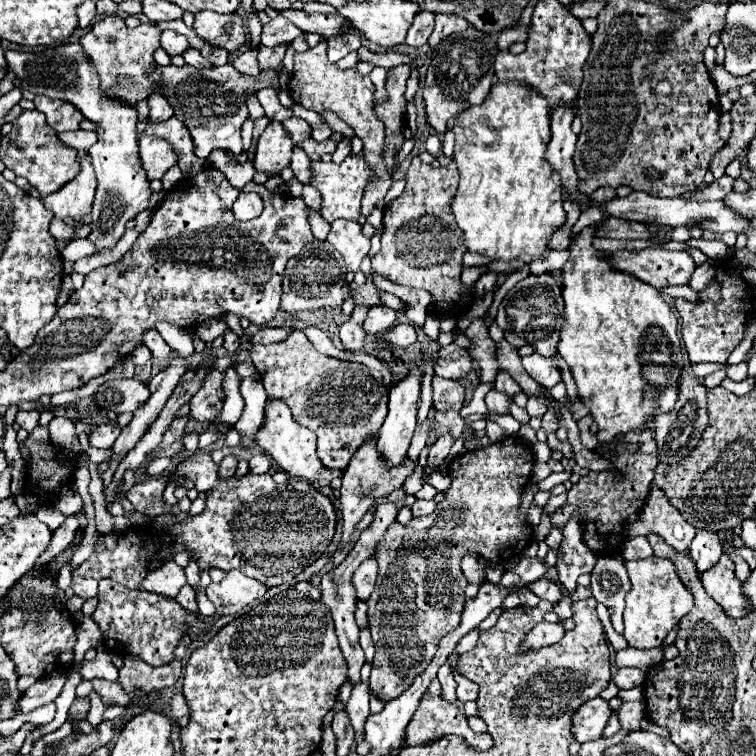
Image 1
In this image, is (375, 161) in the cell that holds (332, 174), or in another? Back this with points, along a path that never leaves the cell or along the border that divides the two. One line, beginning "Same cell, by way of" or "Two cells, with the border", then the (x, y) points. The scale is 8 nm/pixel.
Two cells, with the border (361, 154), (367, 160), (374, 174), (374, 180), (367, 184), (367, 188), (364, 189), (363, 201), (361, 202), (362, 215)

